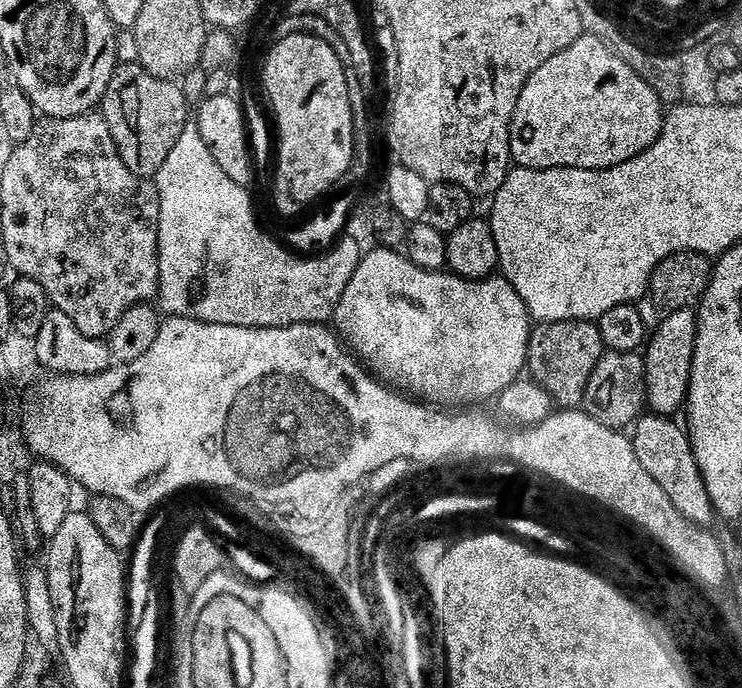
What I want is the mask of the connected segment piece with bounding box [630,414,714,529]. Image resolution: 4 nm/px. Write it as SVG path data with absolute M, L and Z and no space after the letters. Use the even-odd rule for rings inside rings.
M644 414L631 425L630 439L642 467L654 478L674 504L674 509L684 519L700 528L711 529L714 521L712 499L706 490L706 482L700 473L698 462L692 453L692 443L688 440L687 431L676 425L675 419ZM648 415L648 416L647 416Z

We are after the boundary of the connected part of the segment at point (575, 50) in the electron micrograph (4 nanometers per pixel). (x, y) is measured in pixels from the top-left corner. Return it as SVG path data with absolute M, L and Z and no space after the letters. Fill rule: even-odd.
M583 34L569 48L534 70L525 82L508 127L512 160L522 168L613 168L652 147L660 136L665 115L654 90L622 58L598 37Z

